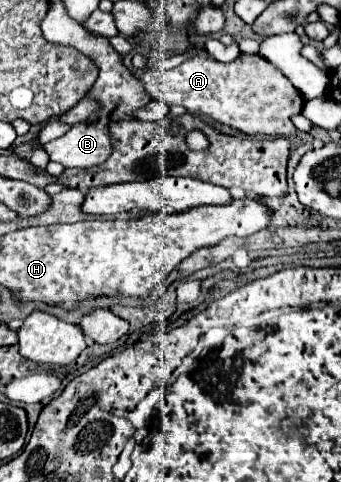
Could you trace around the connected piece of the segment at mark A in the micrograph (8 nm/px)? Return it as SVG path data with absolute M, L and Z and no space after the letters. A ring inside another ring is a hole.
M241 52L231 62L219 62L209 54L207 56L195 54L189 60L185 60L181 66L167 70L167 72L145 70L143 76L139 78L139 82L143 84L143 88L147 90L147 94L153 100L159 100L167 106L183 106L193 116L215 120L215 122L231 126L247 136L285 136L285 138L289 138L297 132L291 118L295 114L301 114L301 110L303 110L303 98L295 90L295 86L291 82L287 82L287 78L277 68L273 68L265 58L261 58L257 54Z

